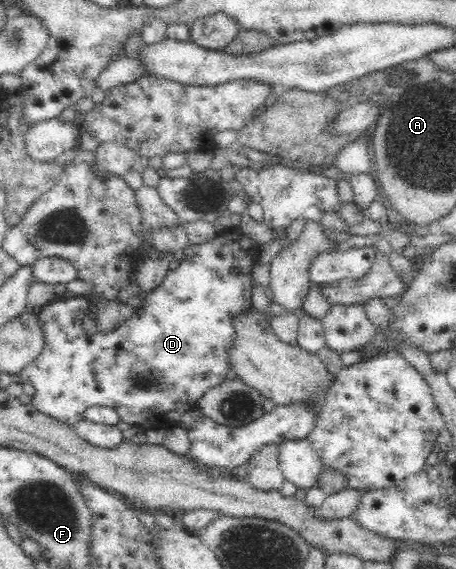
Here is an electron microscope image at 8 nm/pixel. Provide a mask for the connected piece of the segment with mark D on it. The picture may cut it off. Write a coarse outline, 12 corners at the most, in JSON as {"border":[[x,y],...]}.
{"border":[[223,231],[85,334],[45,305],[20,371],[73,425],[167,429],[226,379],[259,245]]}

